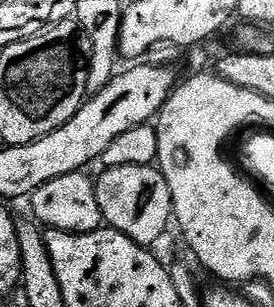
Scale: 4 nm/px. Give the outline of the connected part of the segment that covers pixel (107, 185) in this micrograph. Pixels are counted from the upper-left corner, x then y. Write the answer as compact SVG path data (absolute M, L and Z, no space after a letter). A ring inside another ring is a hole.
M132 165L131 167L115 167L114 169L106 168L105 174L100 178L96 178L95 184L97 186L97 198L99 199L99 211L101 212L102 222L108 228L119 231L123 235L127 235L130 239L135 242L136 245L144 245L146 247L153 247L153 244L168 231L169 225L171 229L171 222L174 220L173 216L173 200L171 199L171 187L167 187L167 179L162 175L160 168L154 167L153 165Z

